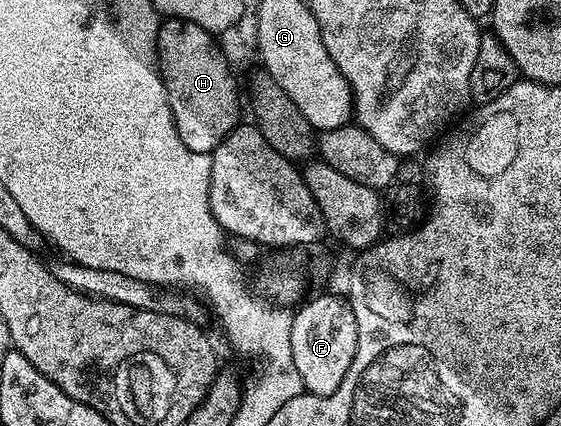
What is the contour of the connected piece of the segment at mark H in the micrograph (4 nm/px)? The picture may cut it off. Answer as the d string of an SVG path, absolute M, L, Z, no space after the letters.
M165 18L160 25L156 38L156 50L160 64L160 76L168 90L168 104L174 117L174 125L178 129L178 137L182 137L182 145L186 149L194 149L194 153L211 153L217 145L230 134L241 122L240 95L236 92L236 79L228 68L228 59L220 52L215 43L213 32L202 29L194 21Z

